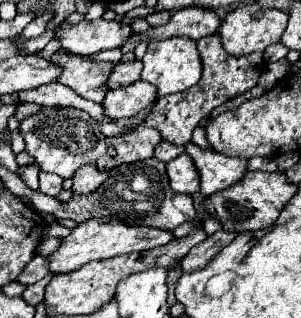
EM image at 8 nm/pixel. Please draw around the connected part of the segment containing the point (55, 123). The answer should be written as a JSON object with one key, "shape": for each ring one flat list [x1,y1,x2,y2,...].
{"shape":[[41,107,35,115,19,121,19,133,25,139,25,151,35,159,41,171,55,173,71,179,75,169,95,163,105,153,105,135,99,131,97,121,81,109,69,107]]}

